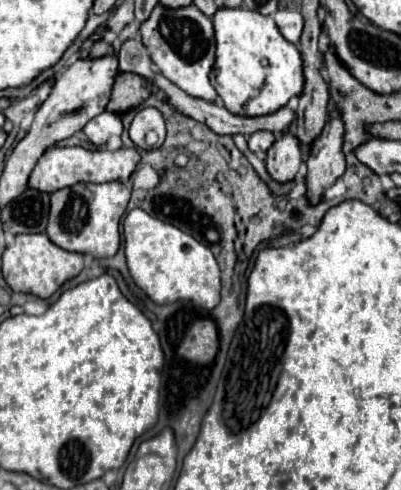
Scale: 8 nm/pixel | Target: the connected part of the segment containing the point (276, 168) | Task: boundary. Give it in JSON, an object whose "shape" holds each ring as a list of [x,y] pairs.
{"shape":[[[291,132],[279,136],[275,144],[267,150],[267,158],[265,158],[269,176],[279,184],[291,182],[301,162],[303,162],[303,152],[299,140]]]}

